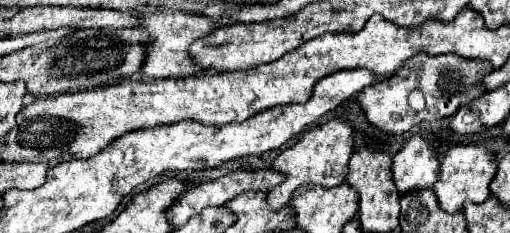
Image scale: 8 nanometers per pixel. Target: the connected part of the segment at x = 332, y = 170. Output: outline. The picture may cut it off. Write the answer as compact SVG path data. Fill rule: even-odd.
M332 119L324 125L318 125L318 127L312 127L310 131L306 131L300 137L300 141L296 145L288 147L286 151L282 151L272 165L274 171L280 171L286 175L286 181L282 185L274 187L272 191L268 191L270 207L274 205L274 209L278 209L284 203L288 203L294 189L298 189L304 183L314 183L314 185L322 185L322 187L342 185L348 175L348 161L352 155L352 145L354 145L354 129L344 119Z

